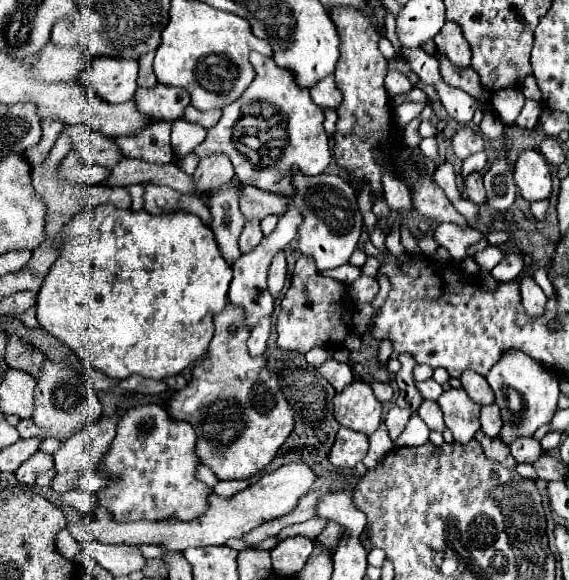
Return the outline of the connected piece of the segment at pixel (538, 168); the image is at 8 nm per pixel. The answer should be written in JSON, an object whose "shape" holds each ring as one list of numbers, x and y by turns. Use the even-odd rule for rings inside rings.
{"shape":[[526,149,522,151,516,161,514,161,514,181,522,193,524,199,528,201,538,201,538,199,548,199,552,191,552,179,550,179,550,169,544,157,534,151]]}

